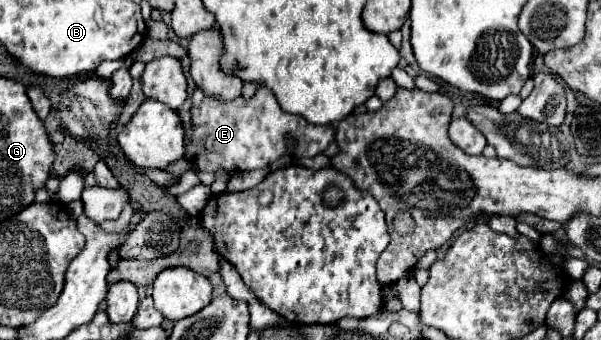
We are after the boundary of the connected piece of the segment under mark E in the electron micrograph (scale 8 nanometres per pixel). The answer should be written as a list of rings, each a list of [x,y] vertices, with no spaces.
[[[258,89],[250,101],[242,97],[222,105],[220,101],[206,97],[202,105],[192,107],[194,137],[186,141],[186,159],[196,161],[200,171],[226,169],[232,173],[268,167],[288,151],[288,137],[294,139],[294,157],[314,157],[322,153],[334,141],[334,129],[330,125],[310,125],[300,115],[284,113],[268,89]]]

